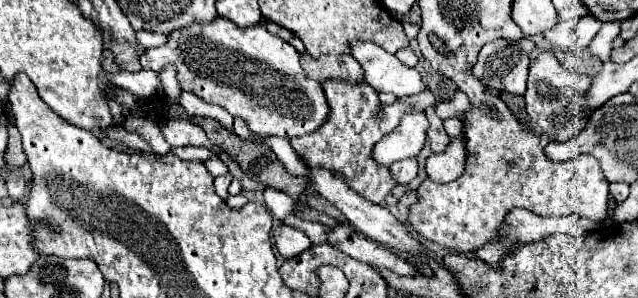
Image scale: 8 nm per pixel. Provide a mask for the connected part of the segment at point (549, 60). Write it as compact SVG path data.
M542 51L528 67L528 91L524 95L526 99L526 113L528 113L528 119L524 121L526 129L536 133L536 135L546 135L550 141L568 141L570 137L574 137L588 121L588 113L582 113L582 115L576 115L572 121L564 123L564 125L552 125L552 113L564 113L568 101L572 101L572 97L584 89L588 89L590 85L590 77L584 75L584 73L568 73L556 59L554 51Z

